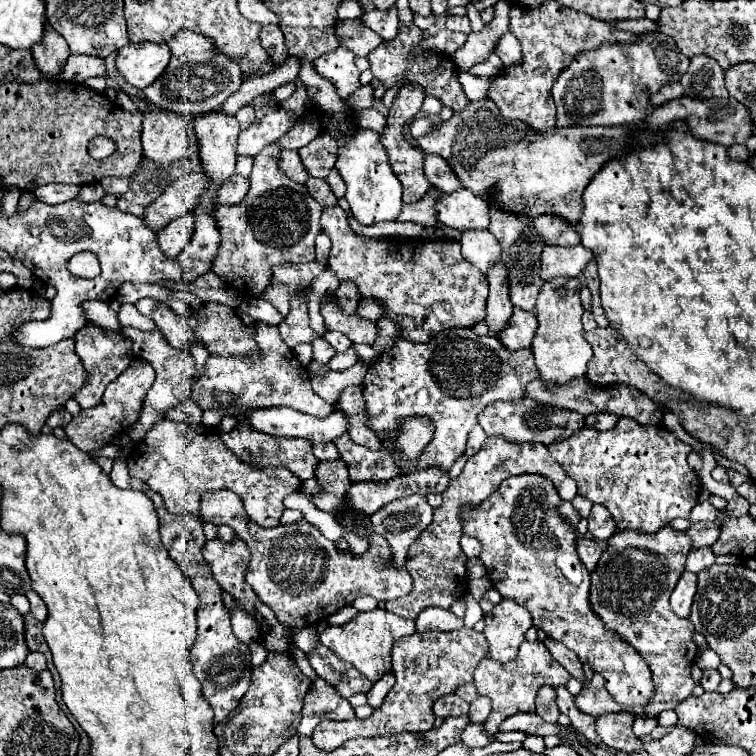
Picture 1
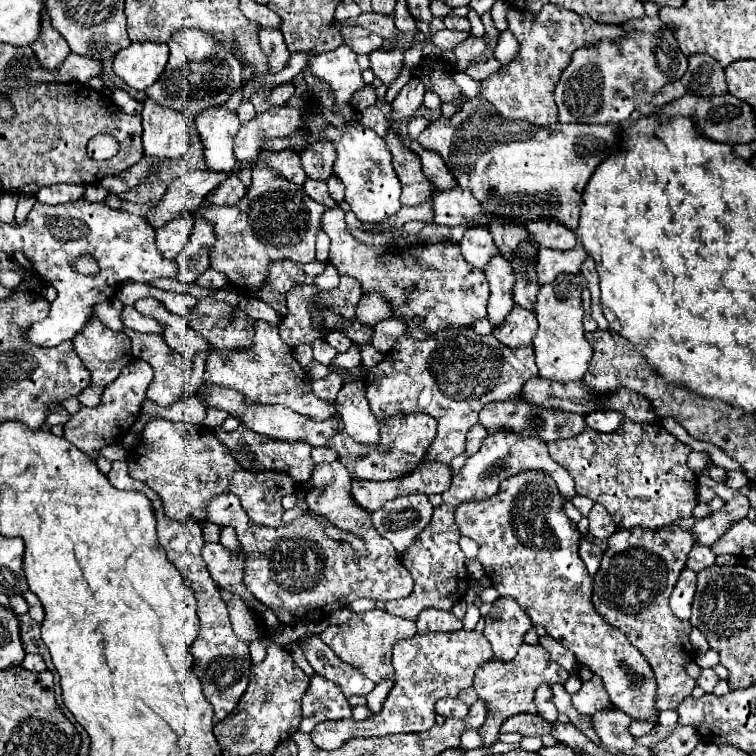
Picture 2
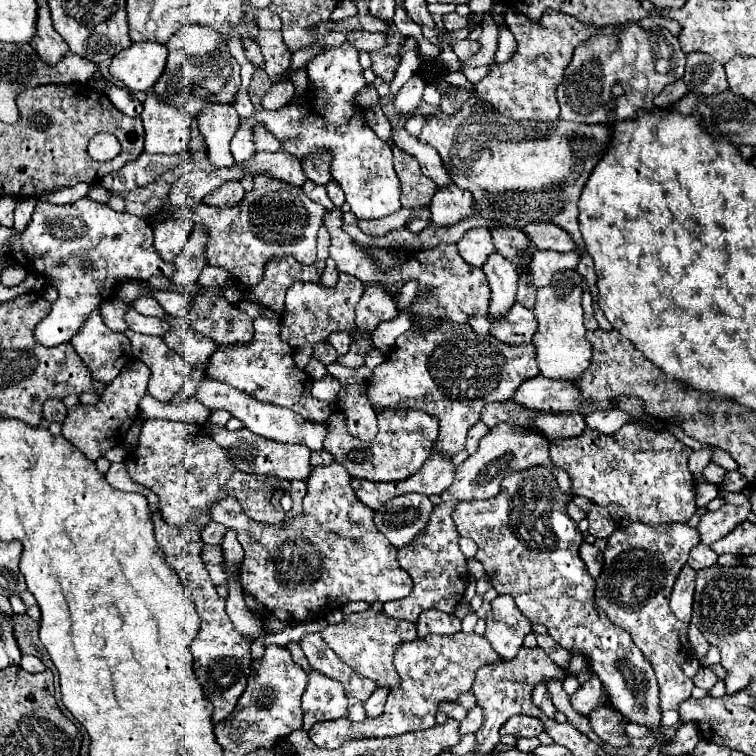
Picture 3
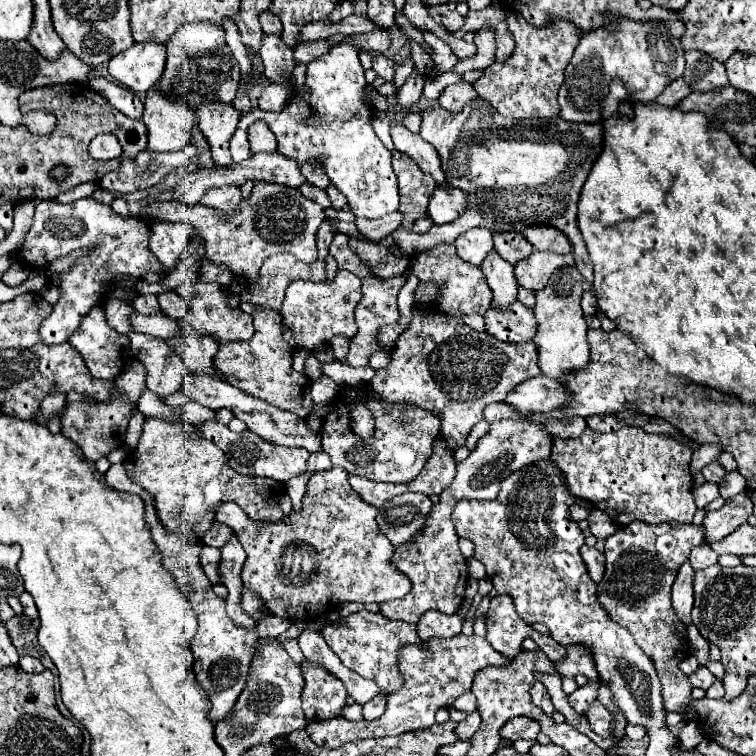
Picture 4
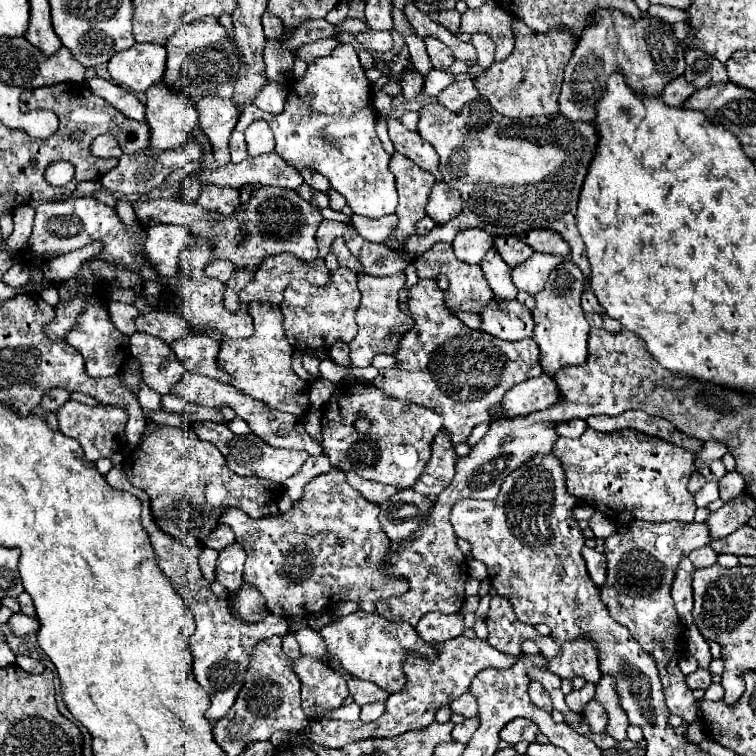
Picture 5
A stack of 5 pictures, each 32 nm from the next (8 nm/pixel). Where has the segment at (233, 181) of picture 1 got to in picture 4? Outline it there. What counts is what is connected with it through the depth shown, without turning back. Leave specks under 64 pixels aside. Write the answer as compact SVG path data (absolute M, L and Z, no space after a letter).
M228 184L224 188L214 188L208 194L204 194L204 198L200 200L200 204L212 206L212 208L222 210L222 212L236 208L238 202L242 202L242 188L236 184Z

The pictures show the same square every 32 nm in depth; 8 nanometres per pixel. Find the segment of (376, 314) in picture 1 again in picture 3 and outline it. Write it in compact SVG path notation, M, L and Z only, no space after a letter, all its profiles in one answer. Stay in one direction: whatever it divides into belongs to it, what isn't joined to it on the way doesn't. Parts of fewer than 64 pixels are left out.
M364 288L364 294L356 306L356 326L372 334L380 322L396 316L398 310L390 292L384 292L382 288Z

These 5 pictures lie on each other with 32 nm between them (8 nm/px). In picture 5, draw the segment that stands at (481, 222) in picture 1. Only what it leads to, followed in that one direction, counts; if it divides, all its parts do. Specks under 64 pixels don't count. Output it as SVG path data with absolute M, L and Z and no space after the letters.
M436 182L428 198L426 214L436 224L446 224L462 212L462 206L464 206L464 200L458 190L448 188L446 182Z

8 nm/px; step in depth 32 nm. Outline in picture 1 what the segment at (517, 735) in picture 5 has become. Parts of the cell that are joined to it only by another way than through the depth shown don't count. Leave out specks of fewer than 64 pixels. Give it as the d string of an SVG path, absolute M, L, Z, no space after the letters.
M528 712L528 714L514 714L508 716L508 720L504 720L500 724L502 732L510 732L510 730L520 730L526 734L538 734L538 736L550 736L561 733L560 724L548 724L544 720L540 720L540 716L536 712Z

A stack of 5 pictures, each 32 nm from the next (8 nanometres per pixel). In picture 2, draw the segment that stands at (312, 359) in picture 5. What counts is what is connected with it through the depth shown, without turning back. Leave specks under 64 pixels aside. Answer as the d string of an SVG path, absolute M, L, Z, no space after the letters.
M312 360L312 362L306 366L306 370L308 370L308 376L310 376L310 378L324 378L324 376L328 376L328 372L330 372L328 366L324 366L324 364L316 362L316 360Z

